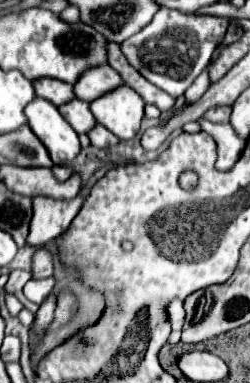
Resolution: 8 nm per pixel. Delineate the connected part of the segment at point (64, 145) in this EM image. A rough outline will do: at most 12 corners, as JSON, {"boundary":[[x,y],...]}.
{"boundary":[[35,98],[27,124],[55,164],[69,164],[81,150],[77,132],[57,106]]}

